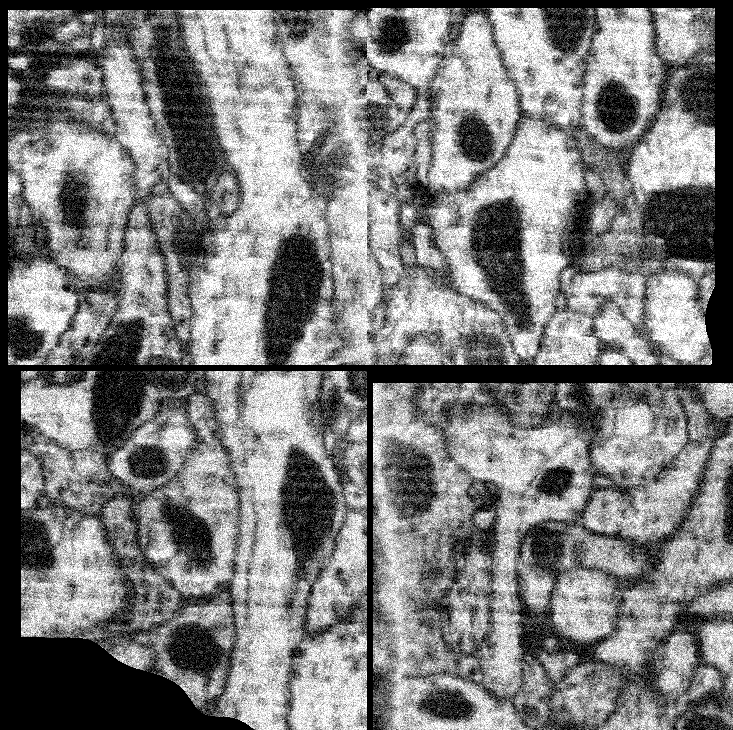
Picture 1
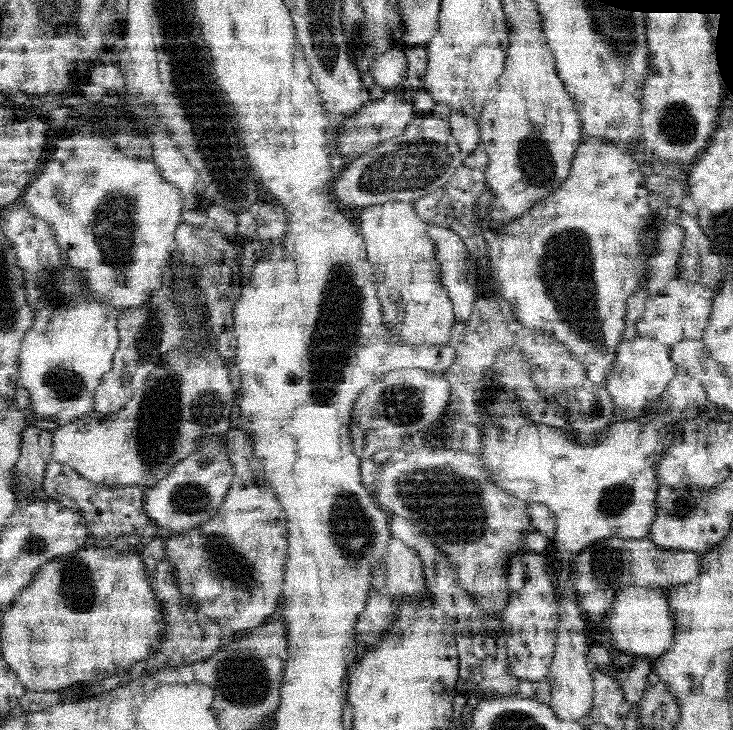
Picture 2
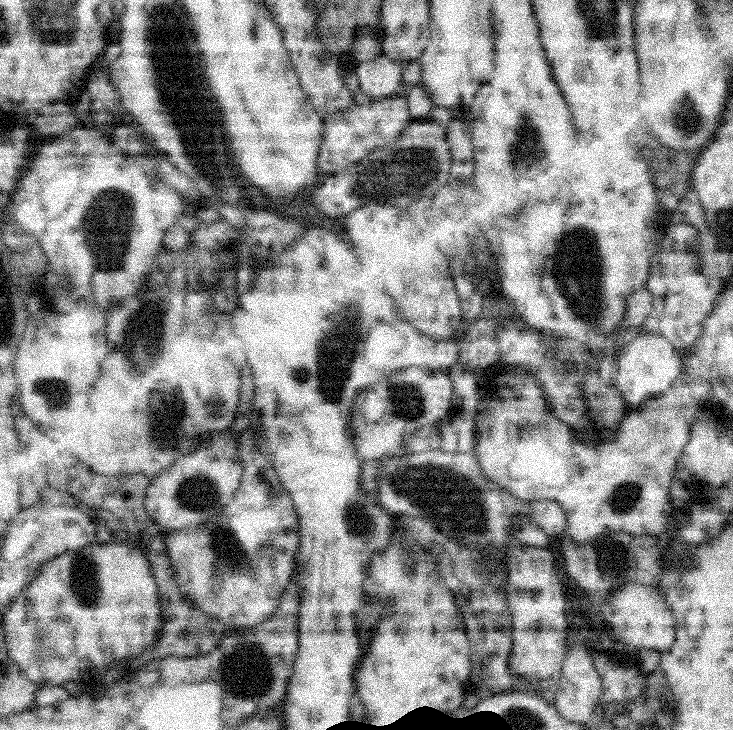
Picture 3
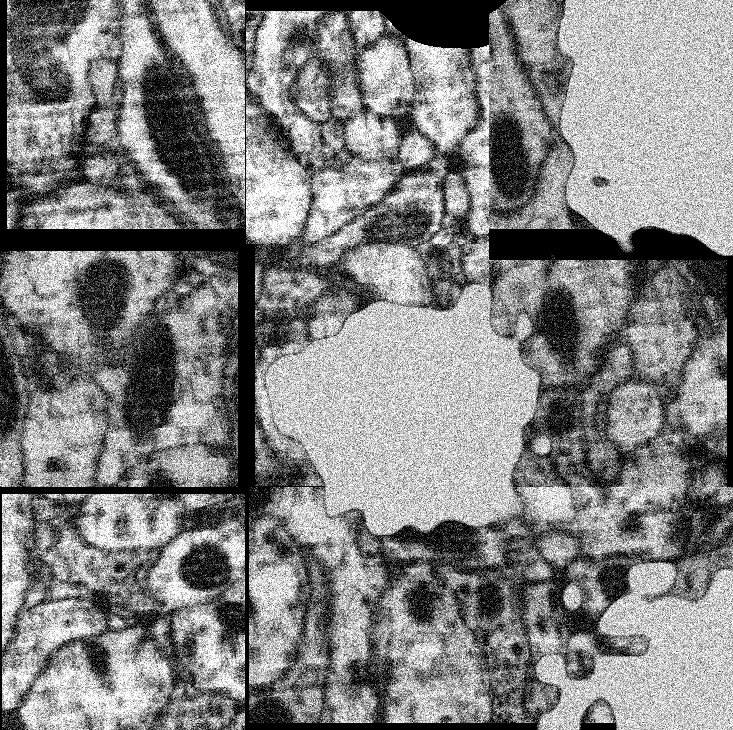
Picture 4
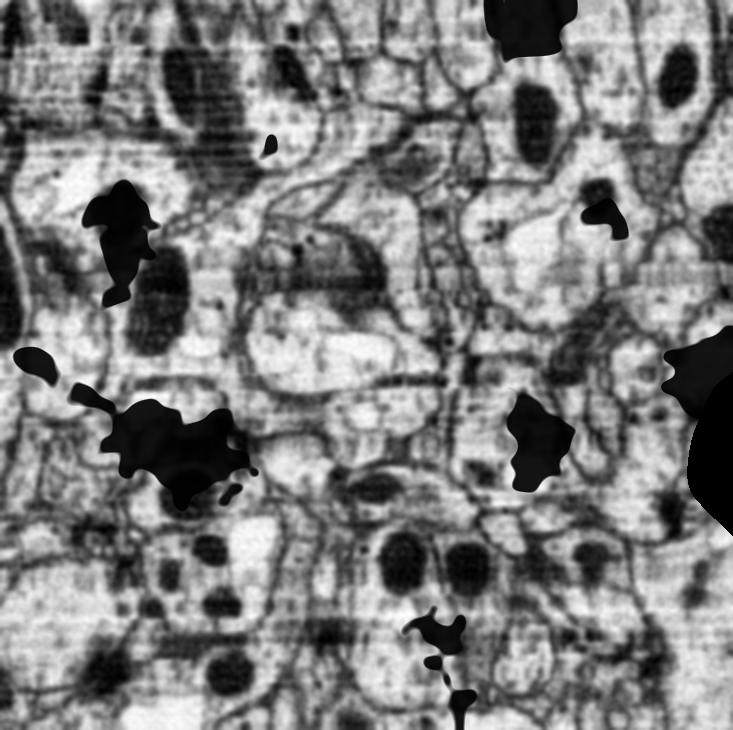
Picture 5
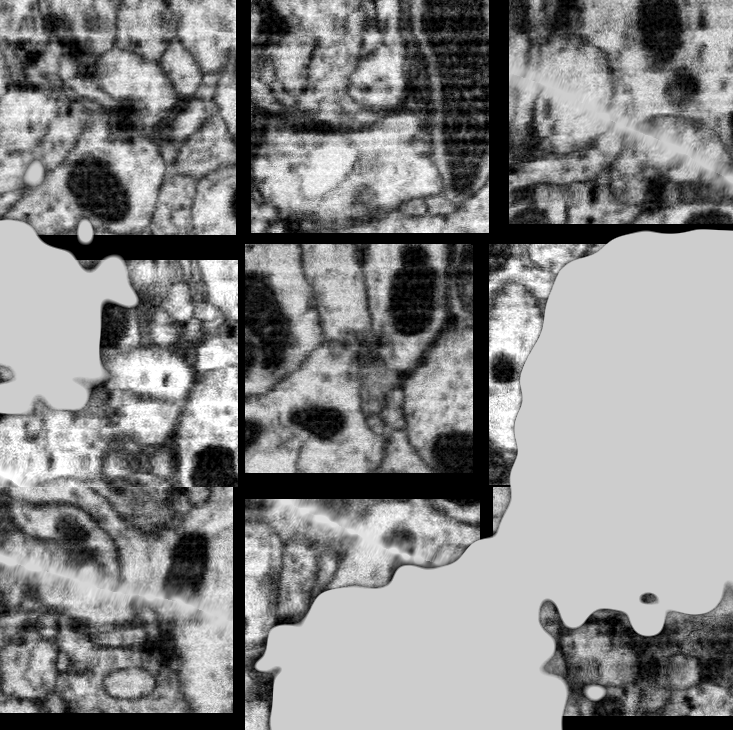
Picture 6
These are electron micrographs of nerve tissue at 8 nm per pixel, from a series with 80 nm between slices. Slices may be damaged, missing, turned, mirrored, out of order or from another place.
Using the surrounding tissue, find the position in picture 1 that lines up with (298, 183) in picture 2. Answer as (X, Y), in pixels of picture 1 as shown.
(261, 158)

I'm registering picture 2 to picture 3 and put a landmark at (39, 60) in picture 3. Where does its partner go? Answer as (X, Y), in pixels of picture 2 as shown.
(47, 55)

